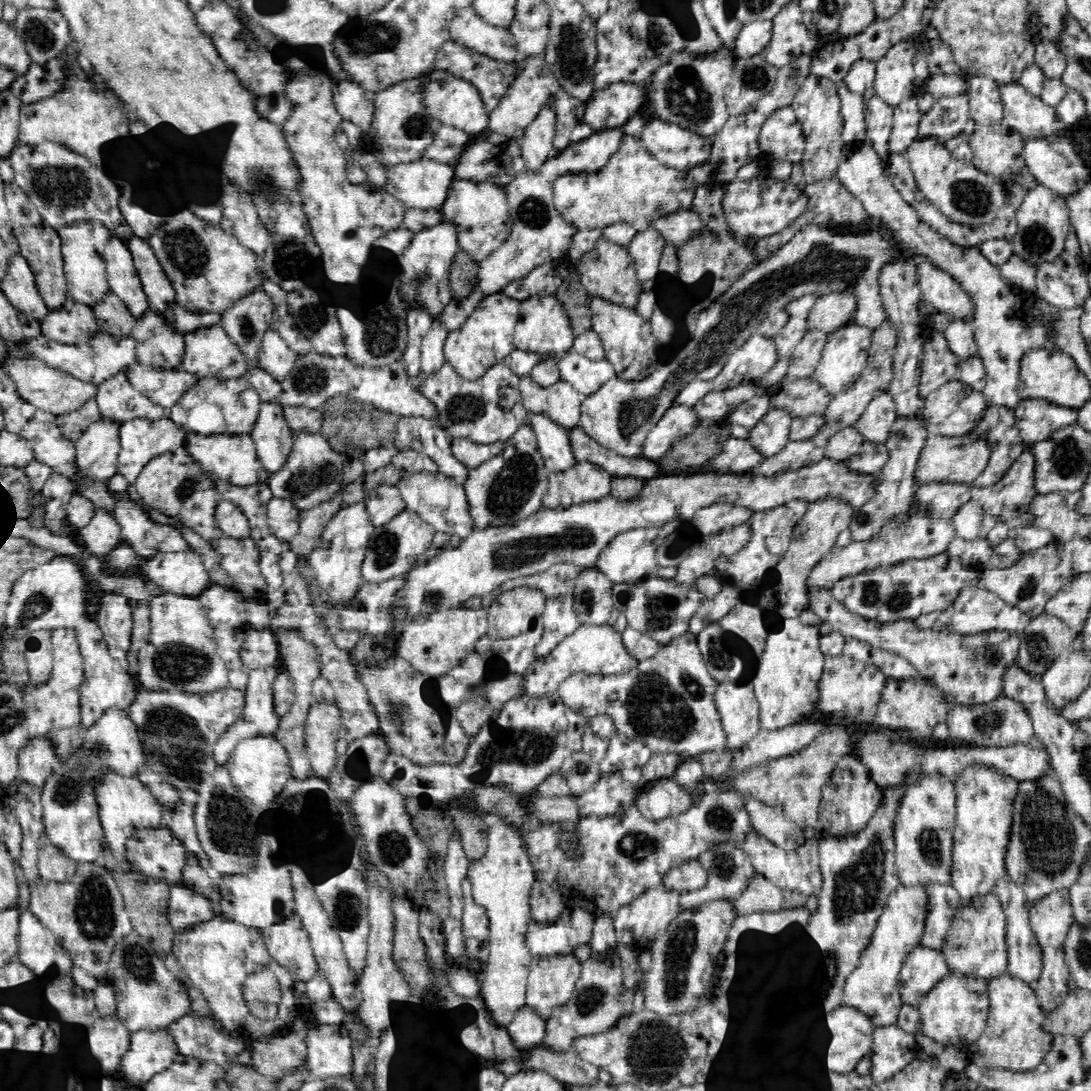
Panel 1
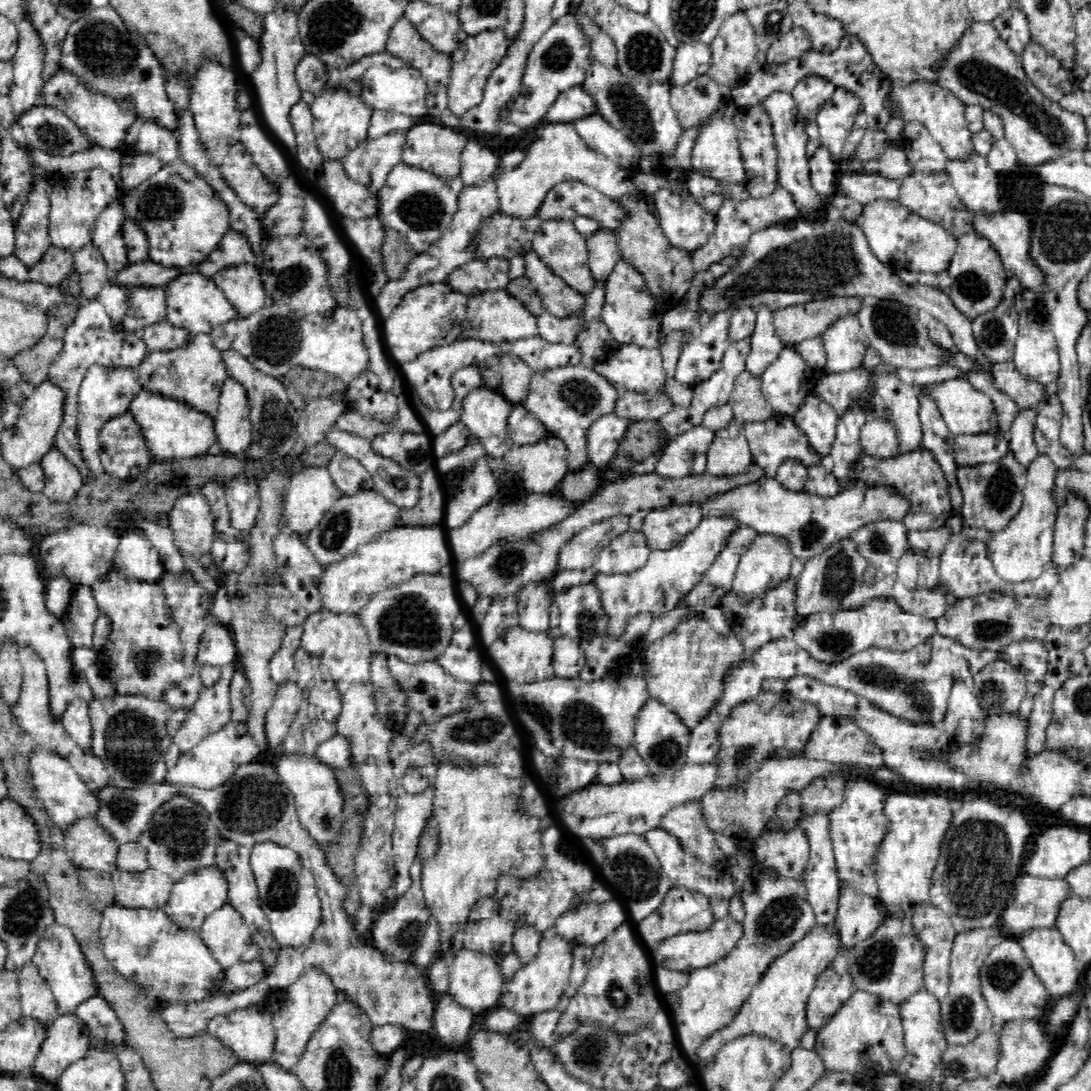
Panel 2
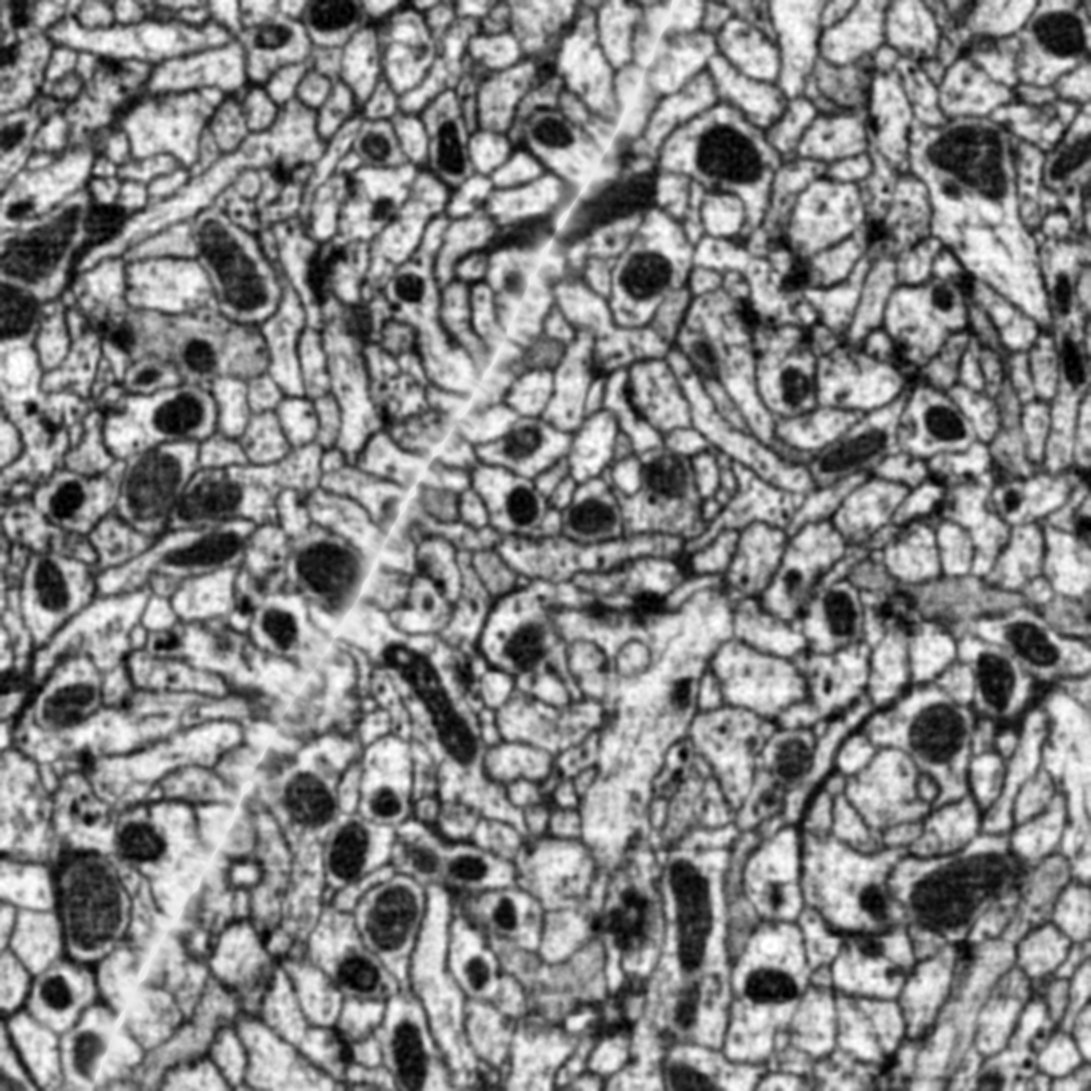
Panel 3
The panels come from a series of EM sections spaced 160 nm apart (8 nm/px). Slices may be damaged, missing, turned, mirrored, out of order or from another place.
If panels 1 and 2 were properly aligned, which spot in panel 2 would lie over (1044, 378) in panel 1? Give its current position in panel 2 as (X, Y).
(971, 418)

